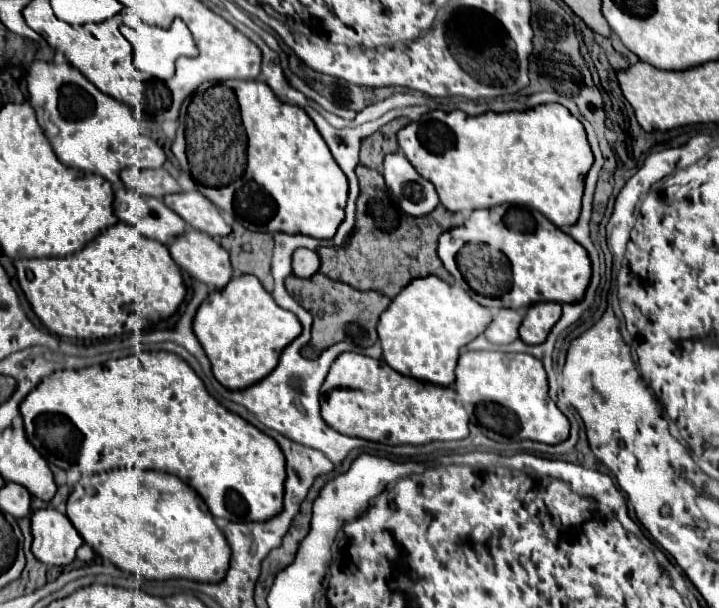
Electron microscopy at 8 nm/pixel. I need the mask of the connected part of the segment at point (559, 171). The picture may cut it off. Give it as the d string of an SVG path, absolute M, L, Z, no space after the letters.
M542 104L524 112L484 112L480 116L468 116L462 110L432 110L418 122L398 130L398 146L410 164L436 186L440 202L450 212L490 208L508 202L532 206L556 226L570 226L576 222L584 178L594 162L582 122L562 104Z

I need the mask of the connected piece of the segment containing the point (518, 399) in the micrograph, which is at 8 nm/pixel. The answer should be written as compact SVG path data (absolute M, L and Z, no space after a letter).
M462 352L456 366L454 388L464 402L470 422L490 440L518 442L534 440L558 444L568 438L570 424L566 416L548 402L546 370L538 358L514 352Z

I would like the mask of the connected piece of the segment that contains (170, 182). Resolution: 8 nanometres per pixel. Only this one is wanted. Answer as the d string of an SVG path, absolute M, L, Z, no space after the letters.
M126 168L124 172L120 172L120 178L130 190L134 190L138 194L144 194L144 196L162 198L162 194L180 192L178 182L164 168L158 168L158 170Z

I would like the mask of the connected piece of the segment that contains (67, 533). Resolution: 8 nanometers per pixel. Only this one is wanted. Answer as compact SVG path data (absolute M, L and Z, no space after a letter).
M54 508L32 512L32 554L48 566L66 566L76 558L78 546L84 542L74 530L66 514Z

